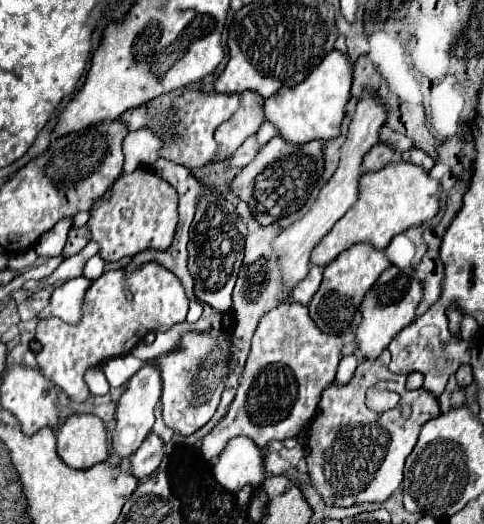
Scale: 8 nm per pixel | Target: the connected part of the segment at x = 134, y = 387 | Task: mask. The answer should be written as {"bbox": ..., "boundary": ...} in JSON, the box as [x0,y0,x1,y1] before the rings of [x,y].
{"bbox":[111,363,161,459],"boundary":[[[147,363],[139,373],[135,373],[133,379],[129,379],[127,391],[117,401],[117,413],[115,413],[117,425],[115,425],[111,439],[113,439],[113,451],[121,459],[131,457],[141,447],[141,443],[147,439],[147,435],[151,433],[151,427],[155,423],[153,411],[155,411],[159,397],[161,397],[161,371],[153,363]]]}

